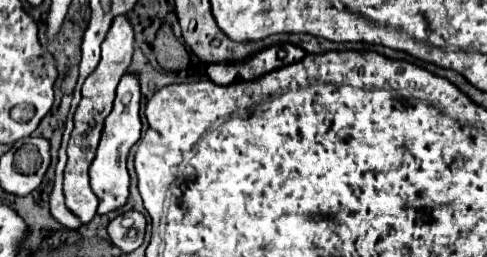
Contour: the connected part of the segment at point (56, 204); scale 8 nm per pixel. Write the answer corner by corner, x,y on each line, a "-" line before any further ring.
54,176
52,192
50,192
50,216
62,224
68,230
80,228
80,220
64,206
64,196
62,196
62,176

